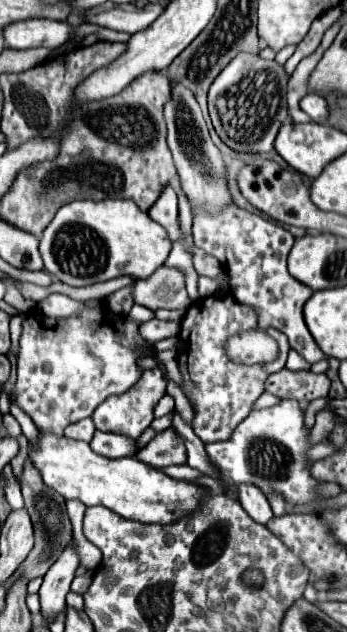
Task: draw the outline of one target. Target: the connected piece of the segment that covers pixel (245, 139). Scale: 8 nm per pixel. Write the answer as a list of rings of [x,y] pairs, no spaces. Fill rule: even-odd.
[[[239,54],[231,60],[231,64],[217,76],[209,90],[209,116],[213,120],[213,128],[219,138],[237,152],[271,152],[273,140],[283,122],[283,114],[287,118],[287,74],[283,66],[275,60],[261,60],[257,54]]]

